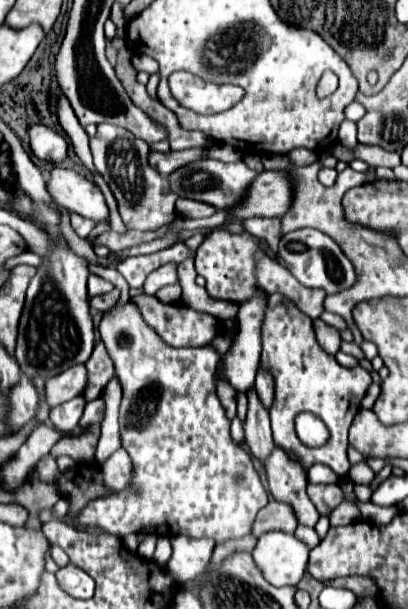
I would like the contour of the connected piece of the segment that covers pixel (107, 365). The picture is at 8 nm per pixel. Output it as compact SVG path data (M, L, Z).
M102 342L96 344L90 360L84 366L88 370L88 382L86 382L86 390L82 392L82 396L86 402L90 402L90 400L96 400L98 396L102 396L106 384L114 376L114 364Z

